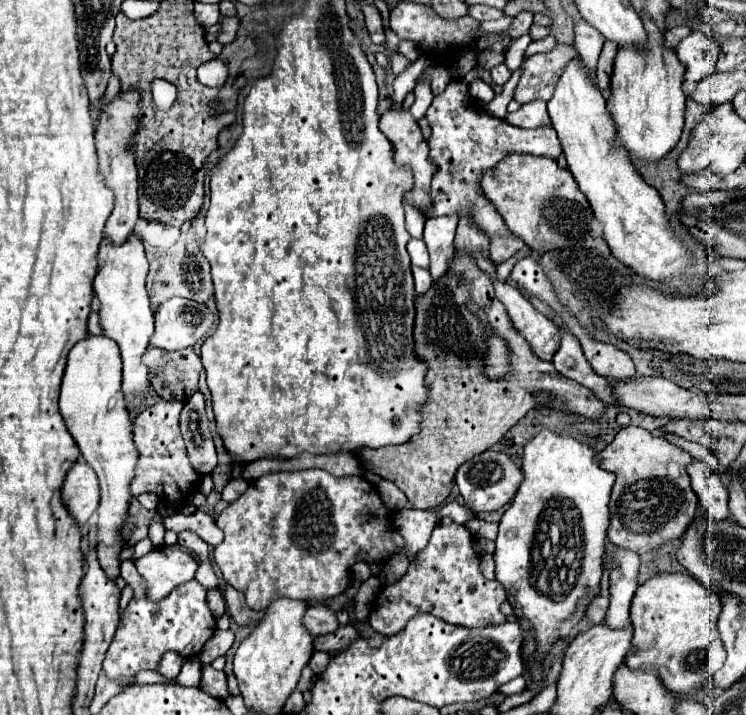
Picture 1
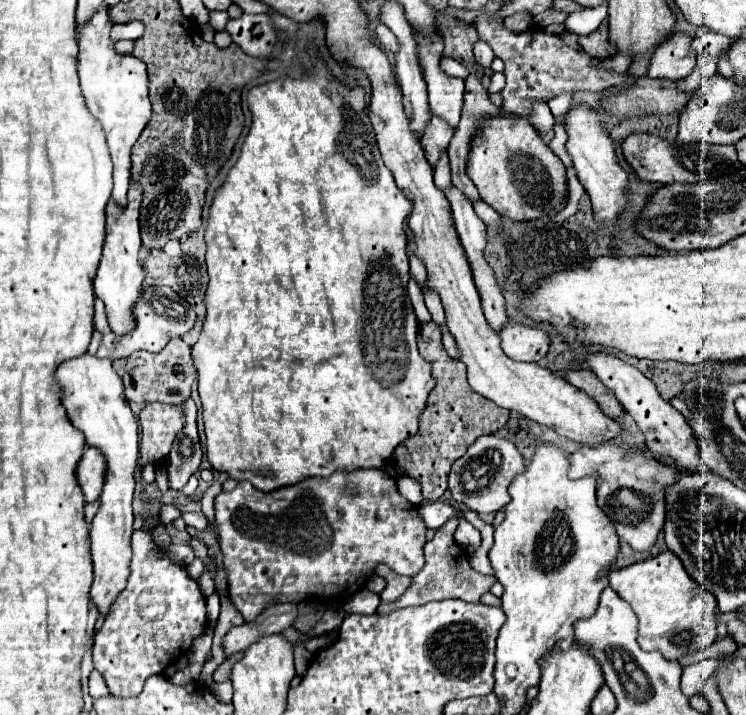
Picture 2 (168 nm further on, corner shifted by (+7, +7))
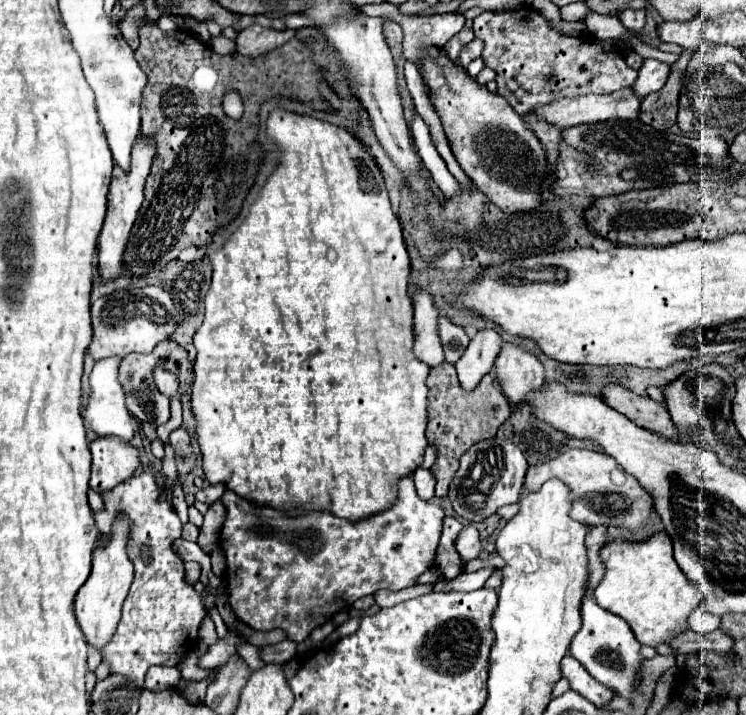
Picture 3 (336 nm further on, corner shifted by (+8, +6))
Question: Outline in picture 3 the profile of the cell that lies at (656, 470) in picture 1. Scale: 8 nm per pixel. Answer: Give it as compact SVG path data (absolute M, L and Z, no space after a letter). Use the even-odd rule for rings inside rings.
M568 449L550 463L530 467L526 473L524 487L538 489L538 485L548 481L550 477L558 477L560 481L570 485L574 501L570 515L578 521L586 521L592 527L604 525L628 531L638 531L646 527L646 523L650 521L650 513L654 509L654 497L606 453L588 449Z

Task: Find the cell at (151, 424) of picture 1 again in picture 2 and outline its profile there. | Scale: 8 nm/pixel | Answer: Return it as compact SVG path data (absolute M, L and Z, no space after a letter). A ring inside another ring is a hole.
M149 402L139 416L143 464L147 464L149 460L163 462L169 456L171 444L183 424L185 416L181 406Z

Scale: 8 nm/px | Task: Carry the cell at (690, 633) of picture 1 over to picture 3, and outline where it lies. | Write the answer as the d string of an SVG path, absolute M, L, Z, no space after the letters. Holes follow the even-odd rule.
M656 533L644 543L612 541L600 549L604 577L592 591L594 601L628 621L642 645L668 645L670 639L688 631L688 617L700 607L702 595L672 557L672 541L666 533Z

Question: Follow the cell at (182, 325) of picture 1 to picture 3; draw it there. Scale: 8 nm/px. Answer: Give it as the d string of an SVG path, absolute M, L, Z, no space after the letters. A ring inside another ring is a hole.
M156 285L118 289L92 303L94 339L88 353L98 361L104 357L126 357L128 353L150 353L160 341L168 339L180 323L180 313L170 295Z

